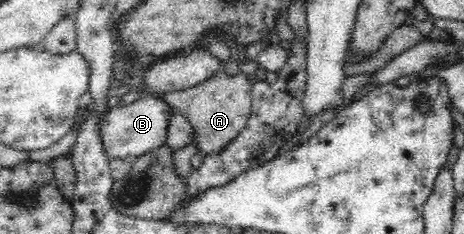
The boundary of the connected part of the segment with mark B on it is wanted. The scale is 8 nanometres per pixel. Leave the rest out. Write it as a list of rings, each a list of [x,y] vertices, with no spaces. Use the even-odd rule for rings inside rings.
[[[151,96],[139,97],[137,101],[125,105],[124,108],[109,109],[98,123],[102,149],[107,157],[110,160],[129,160],[167,143],[167,124],[173,110],[167,102]]]

